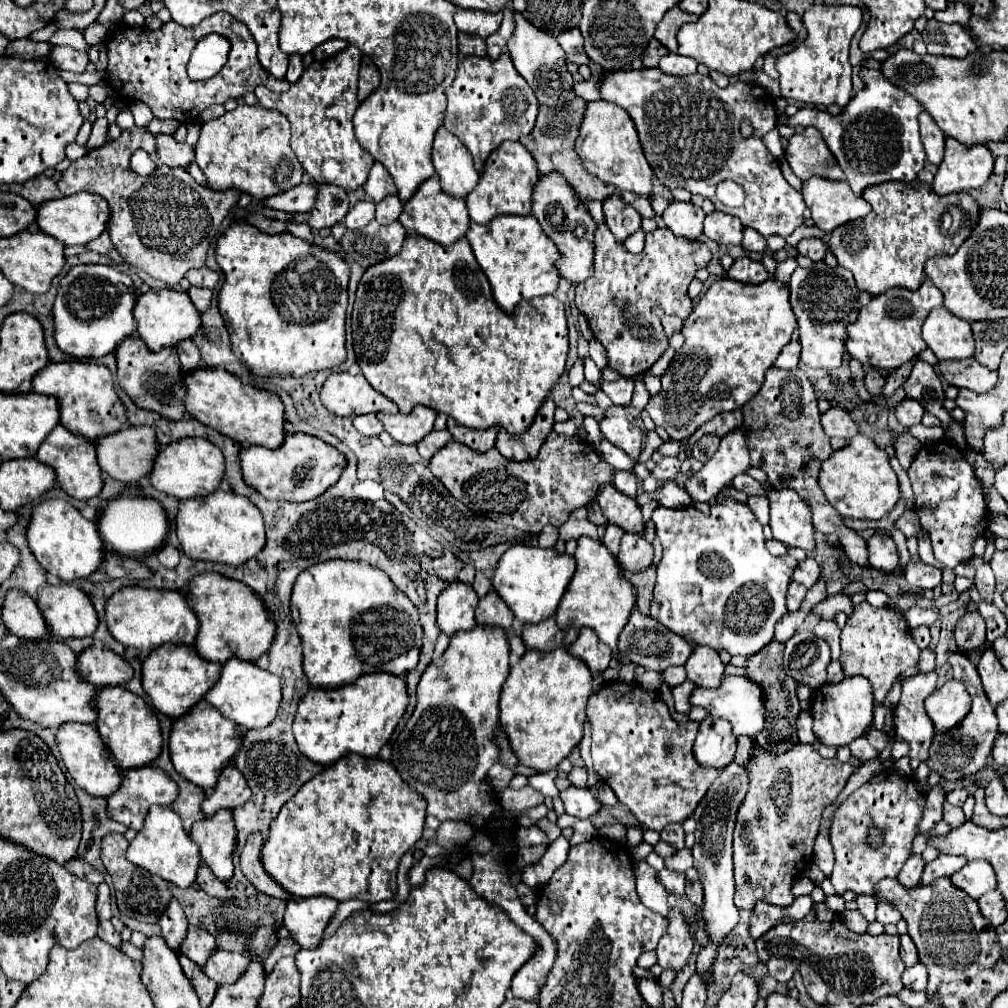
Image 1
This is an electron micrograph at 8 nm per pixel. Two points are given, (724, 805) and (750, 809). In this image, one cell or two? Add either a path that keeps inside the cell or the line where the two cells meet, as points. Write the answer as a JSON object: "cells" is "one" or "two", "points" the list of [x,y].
{"cells":"two","points":[[736,888],[732,843],[738,807],[741,806],[742,799],[745,799],[746,787],[749,787],[749,773],[745,770],[744,766]]}

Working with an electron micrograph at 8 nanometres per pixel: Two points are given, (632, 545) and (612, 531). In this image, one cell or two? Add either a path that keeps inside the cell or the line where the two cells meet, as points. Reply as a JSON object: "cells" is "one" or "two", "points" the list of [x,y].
{"cells":"two","points":[[617,558],[620,552],[620,543],[622,537],[624,536],[624,533]]}

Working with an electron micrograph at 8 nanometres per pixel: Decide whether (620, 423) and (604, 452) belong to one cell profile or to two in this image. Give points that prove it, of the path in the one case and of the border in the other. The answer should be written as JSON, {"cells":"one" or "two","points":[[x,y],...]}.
{"cells":"two","points":[[605,439],[617,446],[617,448],[621,448],[631,458],[634,465]]}

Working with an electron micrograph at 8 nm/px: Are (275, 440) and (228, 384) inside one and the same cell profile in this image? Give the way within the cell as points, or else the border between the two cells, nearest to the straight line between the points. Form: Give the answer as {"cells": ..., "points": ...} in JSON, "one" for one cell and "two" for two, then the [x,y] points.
{"cells":"one","points":[[263,424]]}

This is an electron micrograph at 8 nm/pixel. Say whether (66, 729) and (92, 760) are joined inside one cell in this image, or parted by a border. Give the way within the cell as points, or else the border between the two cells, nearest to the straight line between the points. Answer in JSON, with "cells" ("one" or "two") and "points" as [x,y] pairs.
{"cells":"one","points":[[84,744]]}

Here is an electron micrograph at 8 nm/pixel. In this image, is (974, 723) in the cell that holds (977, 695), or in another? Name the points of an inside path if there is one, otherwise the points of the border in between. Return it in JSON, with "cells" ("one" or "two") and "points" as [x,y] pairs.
{"cells":"one","points":[[977,710]]}

